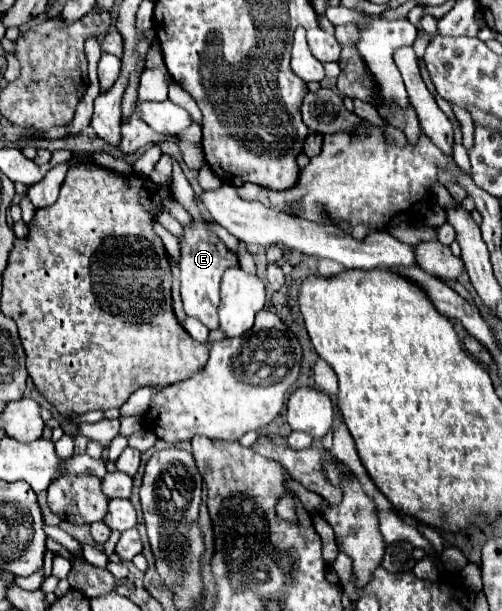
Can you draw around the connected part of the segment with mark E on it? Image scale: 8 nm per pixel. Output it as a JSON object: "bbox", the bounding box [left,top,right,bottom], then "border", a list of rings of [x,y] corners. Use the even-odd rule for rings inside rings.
{"bbox":[179,220,237,330],"border":[[[191,220],[189,226],[183,226],[183,238],[179,240],[181,248],[181,300],[183,300],[183,310],[187,316],[193,316],[201,320],[209,330],[215,330],[219,326],[219,316],[217,316],[217,306],[219,306],[219,284],[221,276],[227,268],[237,264],[237,254],[231,252],[217,234],[209,230],[207,220]]]}

